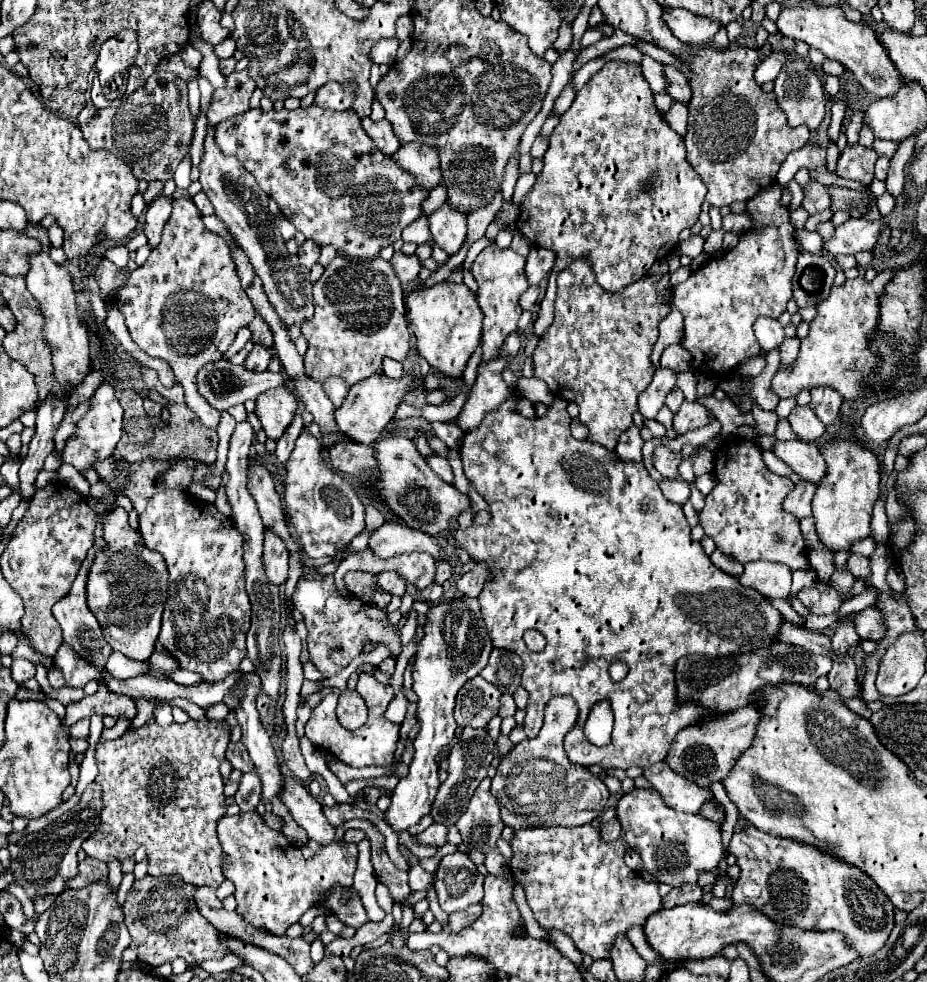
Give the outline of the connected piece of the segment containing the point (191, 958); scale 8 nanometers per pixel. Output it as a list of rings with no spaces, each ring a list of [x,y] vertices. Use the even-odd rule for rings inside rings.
[[[145,876],[135,880],[127,892],[123,906],[125,924],[131,934],[131,946],[123,952],[123,962],[143,960],[151,966],[161,966],[175,958],[185,958],[189,964],[209,958],[223,958],[229,946],[219,940],[219,930],[205,920],[195,904],[195,884],[185,884],[177,876]]]

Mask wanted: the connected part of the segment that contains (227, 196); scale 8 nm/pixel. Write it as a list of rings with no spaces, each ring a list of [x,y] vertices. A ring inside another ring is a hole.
[[[209,126],[207,138],[205,138],[205,156],[199,164],[199,182],[203,186],[203,192],[215,206],[215,214],[225,222],[229,232],[237,238],[241,248],[249,256],[249,264],[255,270],[255,276],[261,278],[263,290],[269,298],[269,304],[277,310],[281,316],[281,322],[291,326],[303,326],[313,316],[313,282],[305,272],[299,270],[299,262],[295,254],[287,254],[283,236],[279,234],[277,226],[273,224],[273,214],[267,208],[269,196],[261,190],[261,186],[255,182],[253,174],[249,174],[243,164],[237,158],[223,156],[213,140],[213,126]]]

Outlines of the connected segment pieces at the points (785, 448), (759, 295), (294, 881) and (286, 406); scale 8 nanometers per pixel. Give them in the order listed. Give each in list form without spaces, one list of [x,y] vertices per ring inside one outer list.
[[[777,440],[773,444],[773,452],[793,468],[795,474],[799,474],[803,480],[809,480],[813,484],[819,484],[819,480],[827,472],[827,464],[819,448],[811,442],[801,440],[789,440],[781,442]]]
[[[771,184],[753,200],[747,202],[747,212],[755,218],[755,228],[741,236],[739,244],[727,250],[721,256],[713,256],[707,264],[697,268],[685,282],[673,286],[673,306],[685,316],[685,334],[683,346],[693,354],[693,368],[697,372],[715,372],[725,374],[747,358],[759,354],[761,346],[755,342],[753,322],[759,316],[781,316],[787,302],[791,300],[791,278],[795,274],[795,264],[799,256],[799,244],[795,238],[795,228],[789,222],[789,210],[781,206],[781,188]]]
[[[251,810],[251,812],[239,812],[237,816],[223,816],[217,824],[217,834],[223,852],[229,856],[229,868],[227,868],[227,880],[235,884],[235,898],[237,898],[237,914],[255,928],[265,928],[271,934],[285,934],[287,928],[317,904],[321,900],[319,896],[329,896],[337,884],[351,886],[353,874],[355,874],[355,844],[353,842],[339,842],[339,844],[327,844],[319,852],[315,852],[313,858],[305,860],[301,856],[299,846],[291,844],[281,832],[271,830],[263,818]]]
[[[281,386],[257,398],[255,414],[259,416],[267,438],[279,440],[285,434],[287,426],[293,422],[297,408],[299,408],[299,400],[293,396],[291,390]]]

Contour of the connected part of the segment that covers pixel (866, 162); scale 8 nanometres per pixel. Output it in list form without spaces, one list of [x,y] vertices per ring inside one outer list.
[[[847,144],[845,150],[837,158],[837,176],[847,180],[859,180],[865,186],[873,180],[873,166],[877,154],[873,148],[865,148],[861,144]]]

